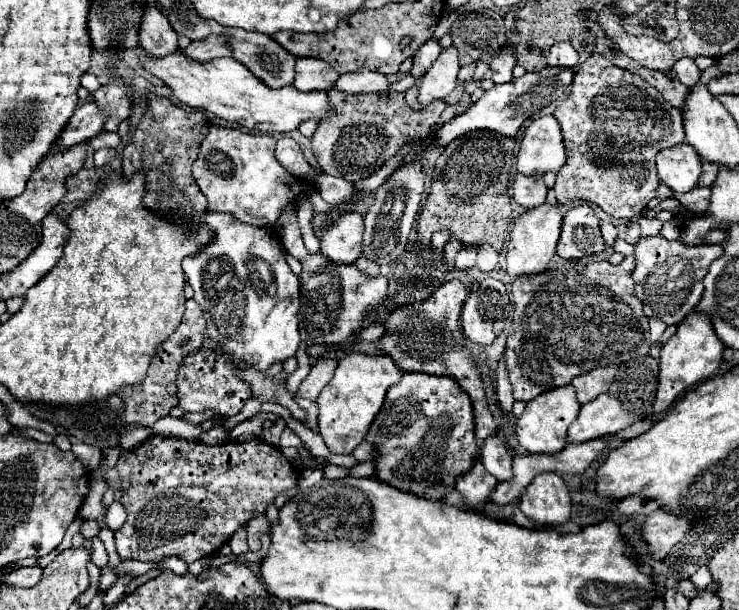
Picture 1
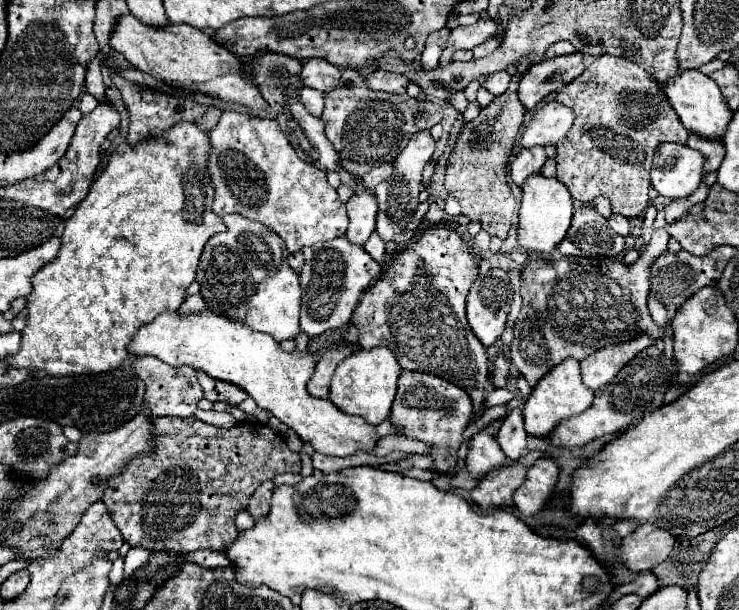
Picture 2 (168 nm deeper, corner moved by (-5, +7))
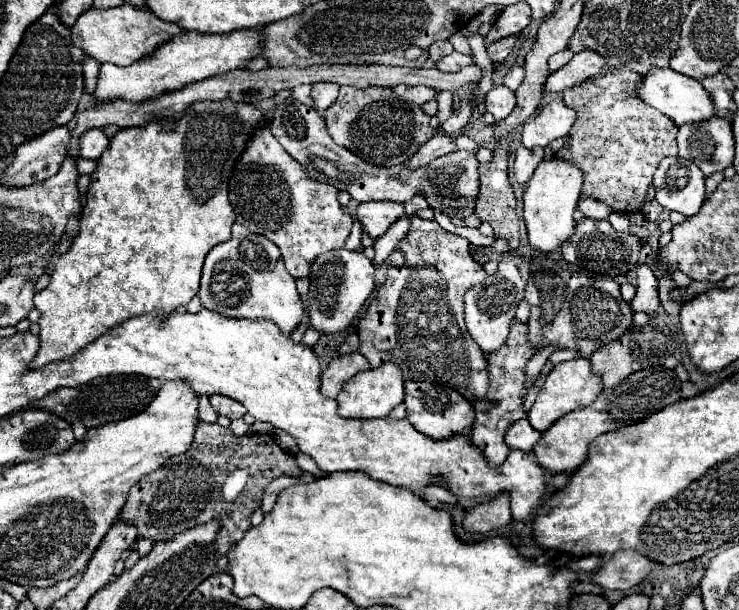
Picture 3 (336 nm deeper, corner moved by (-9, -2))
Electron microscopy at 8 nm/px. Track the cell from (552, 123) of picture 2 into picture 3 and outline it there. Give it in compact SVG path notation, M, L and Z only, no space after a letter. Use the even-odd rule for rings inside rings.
M551 100L549 104L545 104L533 118L529 118L525 124L523 124L523 144L527 148L533 148L533 146L547 146L549 142L561 138L561 136L567 136L571 126L575 122L575 110L565 106L563 100Z

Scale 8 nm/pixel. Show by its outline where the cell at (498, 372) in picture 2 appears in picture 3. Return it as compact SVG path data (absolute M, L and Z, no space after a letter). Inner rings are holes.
M513 318L511 332L507 342L497 350L487 354L487 370L489 370L489 390L481 400L475 400L475 422L471 430L471 442L485 454L487 462L491 466L499 466L505 462L509 448L505 444L505 430L517 422L519 418L525 418L527 412L523 410L525 390L531 386L525 378L525 366L535 354L535 348L527 338L527 324L521 324Z

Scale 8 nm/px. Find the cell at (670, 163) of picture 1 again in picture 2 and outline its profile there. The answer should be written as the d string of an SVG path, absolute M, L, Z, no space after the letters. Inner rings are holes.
M663 143L655 151L651 183L663 197L689 197L701 183L703 155L687 145Z

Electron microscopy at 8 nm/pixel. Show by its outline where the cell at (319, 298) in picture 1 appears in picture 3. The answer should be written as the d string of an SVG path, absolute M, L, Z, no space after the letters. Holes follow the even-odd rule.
M331 250L313 262L309 286L309 326L319 332L347 330L375 288L375 268L361 250Z

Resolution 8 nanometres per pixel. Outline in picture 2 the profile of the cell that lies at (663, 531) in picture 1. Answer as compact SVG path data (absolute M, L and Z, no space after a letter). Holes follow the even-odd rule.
M645 523L623 537L619 557L631 571L645 571L663 563L671 555L673 545L675 537L671 531Z

